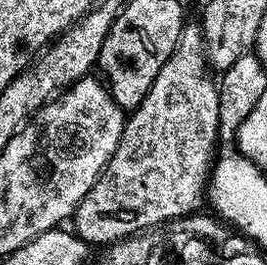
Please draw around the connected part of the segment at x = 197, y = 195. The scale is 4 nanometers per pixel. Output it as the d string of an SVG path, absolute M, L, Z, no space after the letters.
M185 21L182 36L174 52L170 52L170 60L166 60L166 64L162 64L162 72L154 76L154 84L150 84L150 92L146 92L142 104L127 115L114 156L110 156L98 180L90 192L82 196L71 216L71 229L83 242L103 248L152 224L185 218L205 205L220 137L220 88L217 79L212 77L214 74L206 56L204 32L195 21Z

